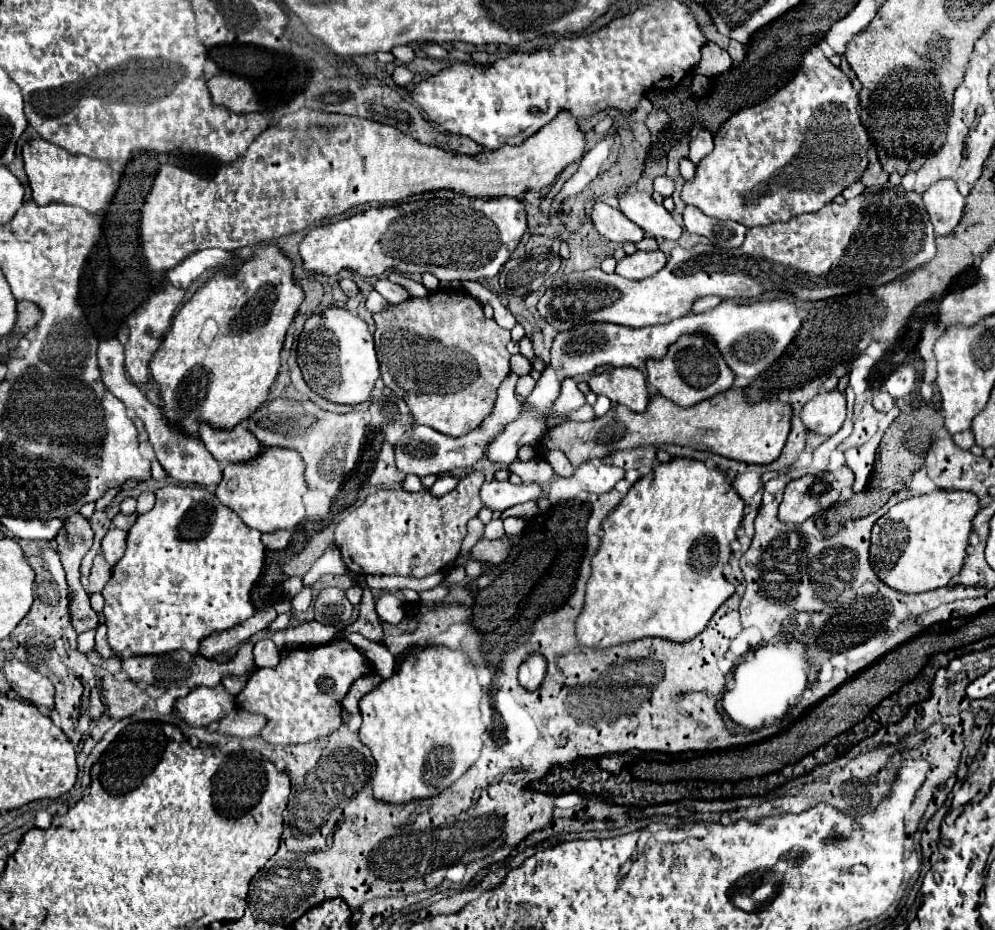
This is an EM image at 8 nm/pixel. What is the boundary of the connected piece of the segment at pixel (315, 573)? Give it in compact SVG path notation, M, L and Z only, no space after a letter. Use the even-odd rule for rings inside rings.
M337 549L333 551L325 551L325 555L313 565L313 569L309 573L305 573L303 577L303 585L313 585L321 575L325 573L333 573L333 575L341 575L341 573L347 573L347 567L345 563L341 561L341 555Z

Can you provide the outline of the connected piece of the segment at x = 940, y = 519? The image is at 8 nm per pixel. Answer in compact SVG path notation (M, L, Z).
M933 491L929 495L909 497L893 505L875 525L871 535L871 563L881 581L901 593L923 593L945 587L957 575L967 557L969 533L973 533L973 517L977 515L979 501L969 491Z

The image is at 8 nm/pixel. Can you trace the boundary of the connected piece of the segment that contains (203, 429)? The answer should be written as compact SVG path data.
M201 423L199 439L223 465L233 461L249 461L261 451L261 443L253 433L249 433L245 423L239 423L233 429L213 429L211 425Z

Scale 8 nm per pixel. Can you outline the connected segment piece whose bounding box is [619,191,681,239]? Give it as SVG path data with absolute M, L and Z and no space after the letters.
M637 191L637 193L623 193L619 197L619 209L621 213L637 223L647 235L653 235L657 239L679 239L681 227L673 221L669 211L655 203L649 193Z

